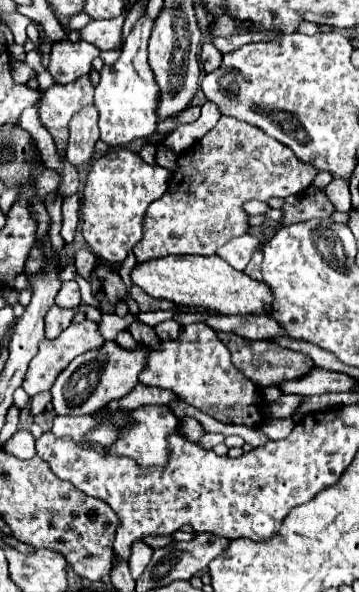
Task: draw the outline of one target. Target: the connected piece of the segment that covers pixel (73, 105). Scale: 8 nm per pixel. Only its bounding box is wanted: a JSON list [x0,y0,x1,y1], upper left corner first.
[40,75,94,155]

